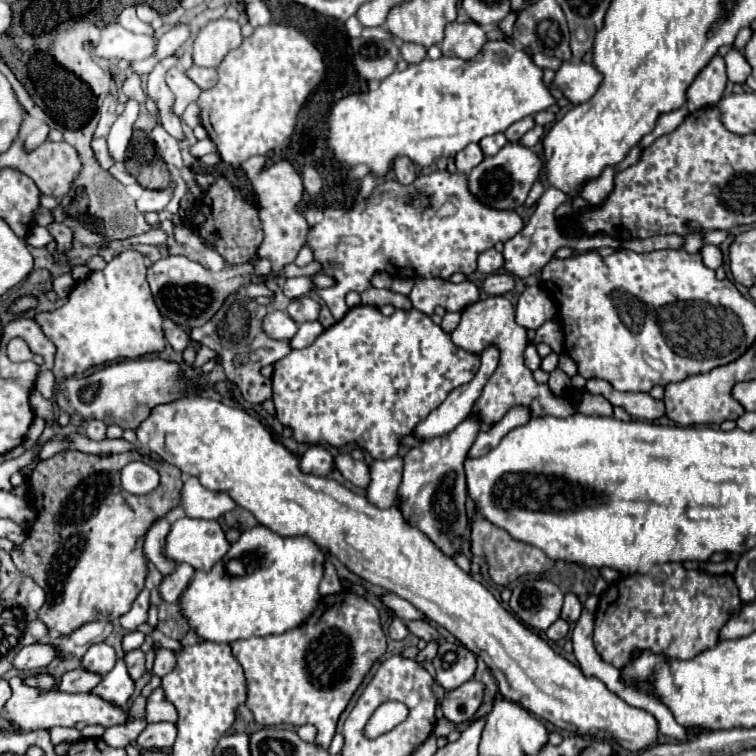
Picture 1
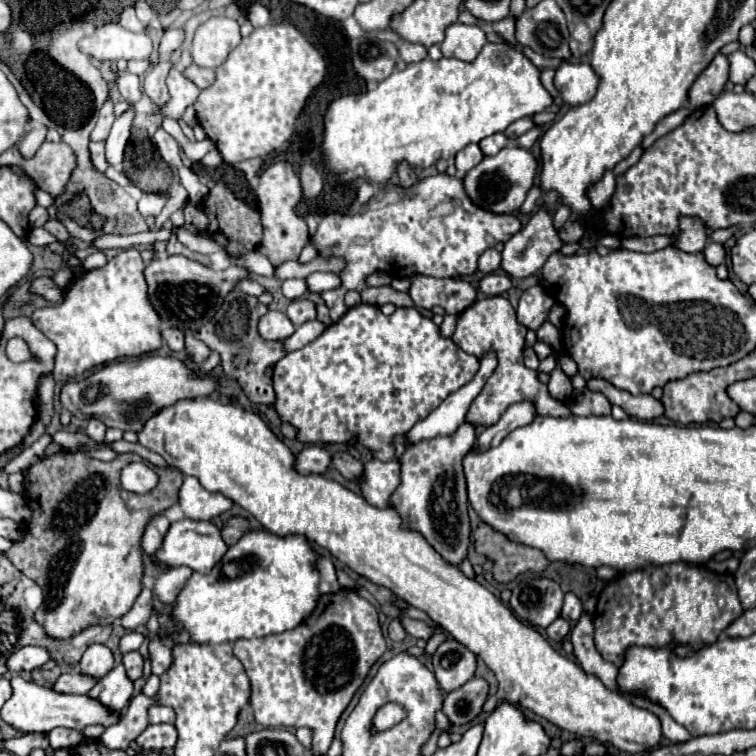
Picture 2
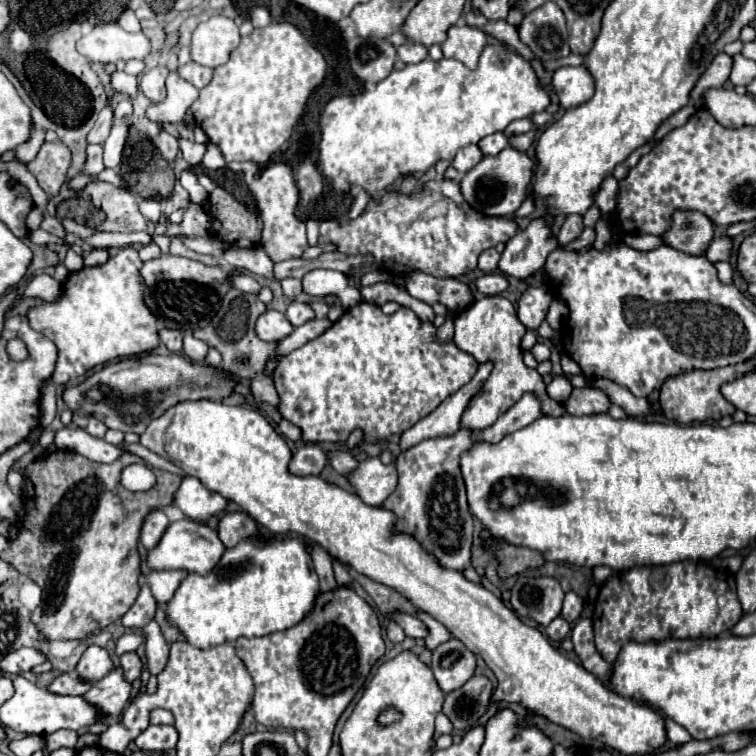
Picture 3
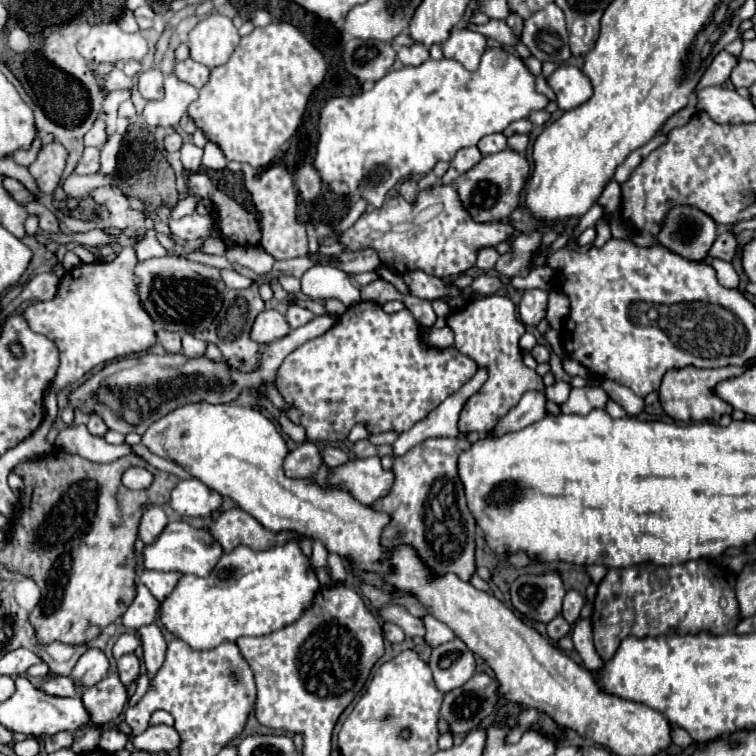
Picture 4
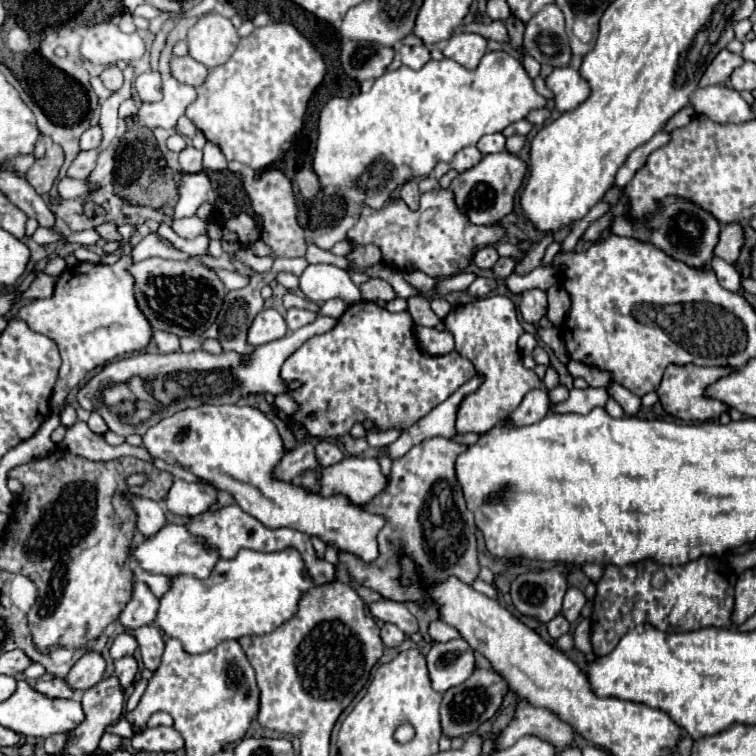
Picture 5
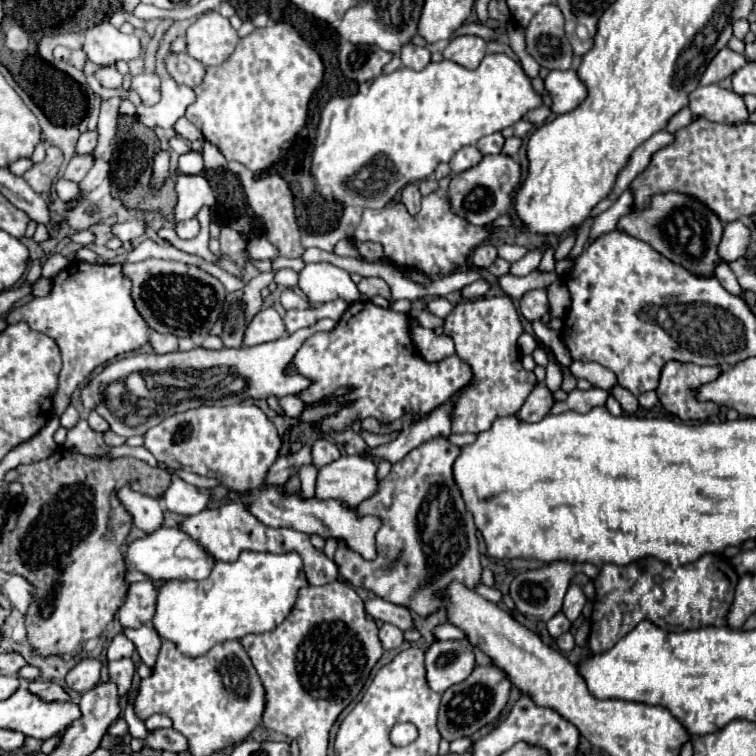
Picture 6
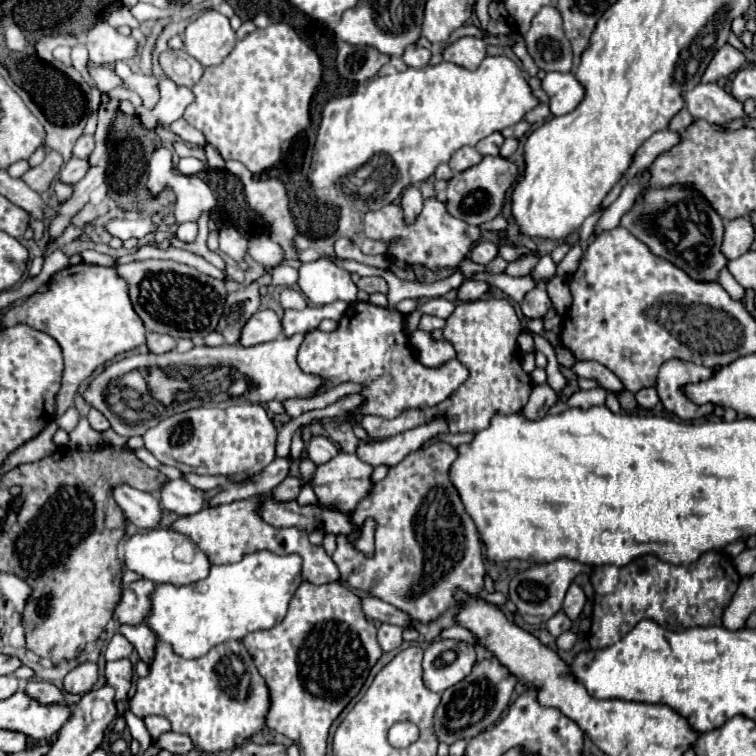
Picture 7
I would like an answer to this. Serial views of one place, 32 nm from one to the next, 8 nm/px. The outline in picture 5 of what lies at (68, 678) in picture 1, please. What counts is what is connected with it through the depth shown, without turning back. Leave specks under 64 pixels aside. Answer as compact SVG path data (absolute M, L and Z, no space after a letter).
M46 678L46 680L38 680L32 686L36 692L48 696L48 698L72 698L74 690L68 688L66 680L58 680L58 678Z

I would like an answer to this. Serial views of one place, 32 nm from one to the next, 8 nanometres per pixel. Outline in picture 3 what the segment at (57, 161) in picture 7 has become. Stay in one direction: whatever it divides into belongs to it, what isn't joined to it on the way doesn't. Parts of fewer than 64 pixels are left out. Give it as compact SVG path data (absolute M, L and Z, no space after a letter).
M52 142L52 144L42 144L38 156L28 164L28 170L34 174L38 180L40 188L56 196L60 186L66 182L66 170L70 166L70 152L64 144Z

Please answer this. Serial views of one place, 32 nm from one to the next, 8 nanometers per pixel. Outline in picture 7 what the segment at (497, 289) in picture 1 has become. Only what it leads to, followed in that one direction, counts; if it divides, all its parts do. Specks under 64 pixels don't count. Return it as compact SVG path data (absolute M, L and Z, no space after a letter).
M464 280L460 284L460 288L456 290L456 298L458 302L474 302L478 298L482 298L482 294L488 290L488 284L486 282L480 282L480 280Z

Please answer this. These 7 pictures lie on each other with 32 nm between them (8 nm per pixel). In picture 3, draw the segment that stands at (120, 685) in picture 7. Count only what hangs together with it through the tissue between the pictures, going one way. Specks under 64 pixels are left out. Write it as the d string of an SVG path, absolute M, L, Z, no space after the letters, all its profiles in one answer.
M128 652L128 654L120 656L120 668L122 668L122 672L124 672L124 680L126 680L126 682L134 682L136 678L140 678L142 660L138 658L136 652Z

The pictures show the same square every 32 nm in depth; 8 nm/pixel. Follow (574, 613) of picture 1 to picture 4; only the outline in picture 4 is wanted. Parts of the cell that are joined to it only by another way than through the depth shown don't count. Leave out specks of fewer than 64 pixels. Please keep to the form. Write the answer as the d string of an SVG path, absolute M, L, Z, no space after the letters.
M568 590L564 596L564 608L562 608L562 616L574 624L580 618L580 610L584 606L584 596L578 590Z

